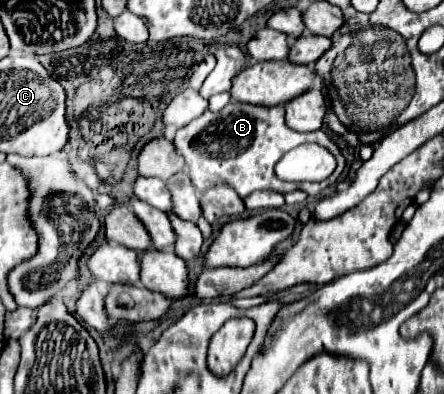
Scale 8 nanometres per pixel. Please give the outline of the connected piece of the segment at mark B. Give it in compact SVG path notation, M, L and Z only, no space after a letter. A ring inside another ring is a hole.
M229 102L223 110L211 112L207 110L203 116L195 118L187 126L179 128L173 144L177 152L185 158L187 164L187 174L197 190L197 194L203 194L203 190L209 190L217 184L229 184L241 198L247 198L255 190L275 190L281 194L287 194L291 190L305 190L309 196L317 196L325 192L329 186L333 186L343 168L345 168L345 156L341 148L323 132L295 132L285 124L285 108L283 106L253 106L247 102ZM303 142L317 142L325 148L331 150L331 154L337 158L337 168L335 172L323 180L323 182L285 182L275 176L275 164L283 158L283 154ZM231 148L245 148L237 154L229 154Z

